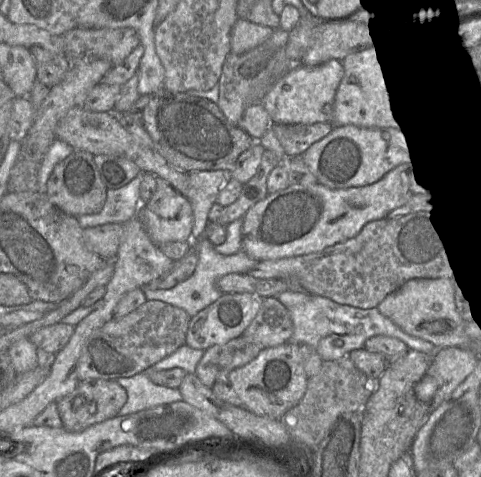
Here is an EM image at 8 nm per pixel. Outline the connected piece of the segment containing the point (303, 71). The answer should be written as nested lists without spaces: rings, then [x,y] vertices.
[[[336,59],[317,66],[293,65],[269,89],[262,100],[262,105],[274,124],[332,124],[334,98],[343,75],[342,63]]]

